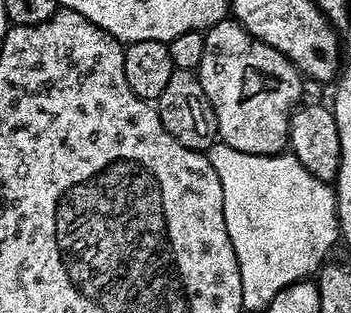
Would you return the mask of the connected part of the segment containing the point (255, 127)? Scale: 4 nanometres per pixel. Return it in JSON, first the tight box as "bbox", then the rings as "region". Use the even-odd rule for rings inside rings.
{"bbox":[197,20,304,153],"region":[[[224,20],[210,26],[203,39],[205,52],[201,55],[197,73],[201,88],[205,88],[205,96],[209,96],[209,104],[217,116],[218,141],[229,148],[237,148],[237,152],[284,153],[291,137],[291,116],[301,102],[299,97],[303,94],[304,75],[281,52],[277,52],[277,48],[269,48],[269,44],[257,40],[234,20]]]}

